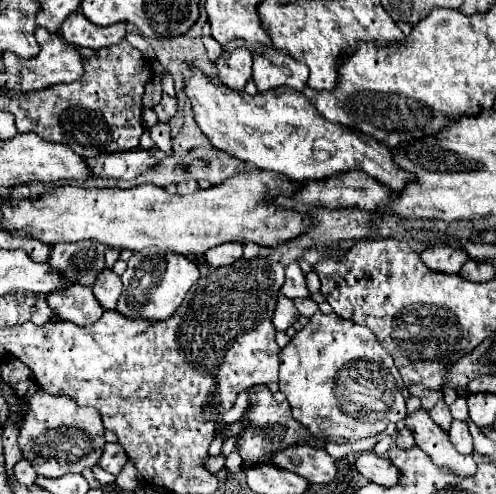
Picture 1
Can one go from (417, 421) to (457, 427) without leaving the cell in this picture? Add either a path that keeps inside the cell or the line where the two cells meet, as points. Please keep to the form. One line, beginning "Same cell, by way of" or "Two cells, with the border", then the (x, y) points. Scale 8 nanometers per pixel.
Two cells, with the border (448, 433), (450, 442), (452, 442), (452, 444), (456, 447), (456, 450), (460, 452), (460, 454), (474, 455)

